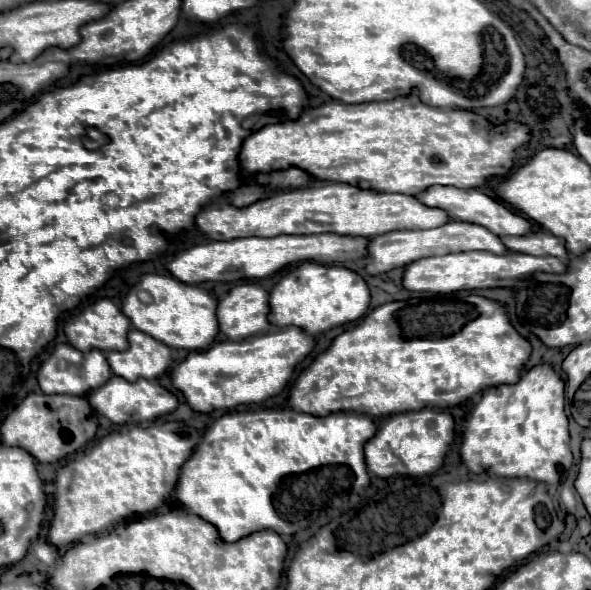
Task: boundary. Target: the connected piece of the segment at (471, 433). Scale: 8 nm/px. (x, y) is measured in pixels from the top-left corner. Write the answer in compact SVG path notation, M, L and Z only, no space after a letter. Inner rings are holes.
M535 365L513 385L489 387L463 425L459 455L465 467L471 473L487 473L497 477L523 477L531 481L543 481L547 485L557 485L561 473L573 465L563 389L565 383L551 369L551 365Z

